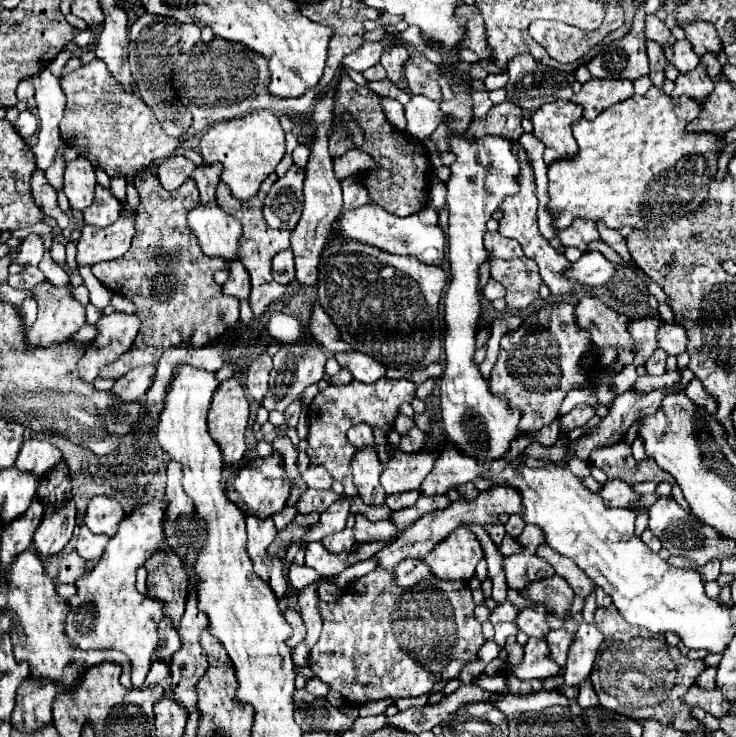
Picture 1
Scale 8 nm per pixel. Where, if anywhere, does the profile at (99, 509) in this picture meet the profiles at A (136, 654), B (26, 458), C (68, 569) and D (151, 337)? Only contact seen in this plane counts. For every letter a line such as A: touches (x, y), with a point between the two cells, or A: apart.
A: touches (117, 528)
B: apart
C: apart
D: apart

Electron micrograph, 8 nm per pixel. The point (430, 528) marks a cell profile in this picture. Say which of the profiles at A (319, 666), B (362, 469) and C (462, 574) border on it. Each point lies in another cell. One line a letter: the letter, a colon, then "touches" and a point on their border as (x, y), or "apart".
A: touches (398, 563)
B: apart
C: touches (442, 539)

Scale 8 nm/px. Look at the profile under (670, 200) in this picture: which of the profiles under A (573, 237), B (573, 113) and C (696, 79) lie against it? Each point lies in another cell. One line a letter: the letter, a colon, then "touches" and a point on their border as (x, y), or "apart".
A: touches (574, 220)
B: touches (575, 141)
C: touches (686, 96)

